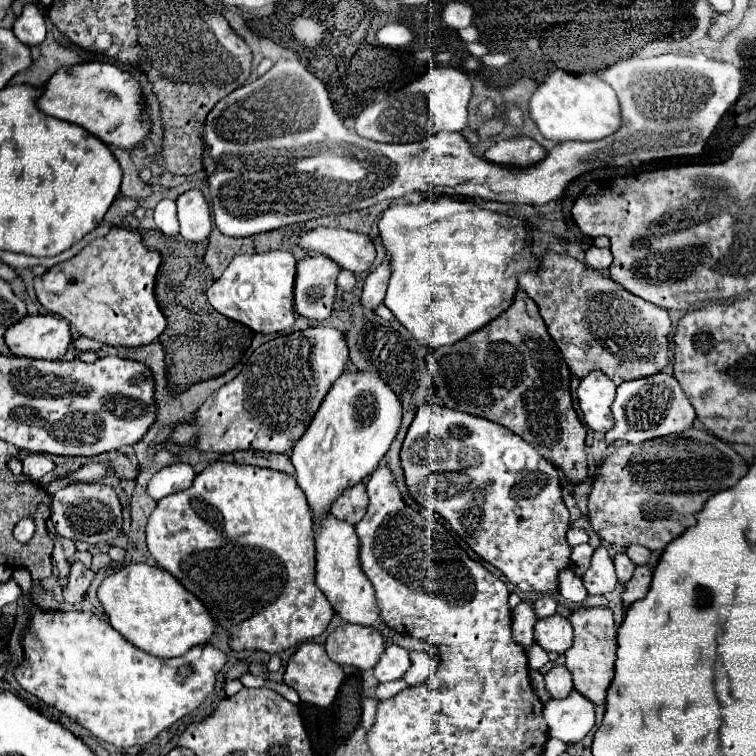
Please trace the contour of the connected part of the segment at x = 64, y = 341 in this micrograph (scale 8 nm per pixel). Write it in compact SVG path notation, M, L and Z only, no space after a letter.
M53 314L27 316L7 330L5 342L15 356L57 360L71 344L69 324Z

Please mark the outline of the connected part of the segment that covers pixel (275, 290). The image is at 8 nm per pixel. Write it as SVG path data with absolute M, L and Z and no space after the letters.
M285 250L235 256L231 264L225 268L223 276L211 284L211 288L207 290L207 298L219 314L235 322L241 322L255 332L261 334L285 332L295 322L293 312L295 264L297 260L293 258L293 254Z

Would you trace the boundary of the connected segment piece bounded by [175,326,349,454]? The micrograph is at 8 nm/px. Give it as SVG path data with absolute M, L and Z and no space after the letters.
M313 326L301 332L279 336L263 346L259 346L249 362L243 366L241 374L221 386L197 412L197 424L193 428L177 428L175 444L197 446L199 450L213 450L221 454L231 454L235 450L265 450L265 452L291 452L297 438L303 436L307 424L313 420L321 400L333 382L343 374L345 362L349 358L349 348L345 334L333 326Z

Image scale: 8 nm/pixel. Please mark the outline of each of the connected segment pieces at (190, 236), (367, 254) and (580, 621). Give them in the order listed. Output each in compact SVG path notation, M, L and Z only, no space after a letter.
M189 190L177 198L177 216L185 240L201 242L209 236L211 210L201 190Z
M313 228L301 232L297 246L309 254L323 254L351 272L365 272L375 260L375 246L369 236L341 228Z
M607 606L587 608L587 610L573 612L569 620L575 630L575 640L573 640L573 646L565 652L565 666L573 674L575 690L597 706L605 704L607 688L611 686L611 680L613 680L613 664L615 664L615 648L617 648L613 612Z

